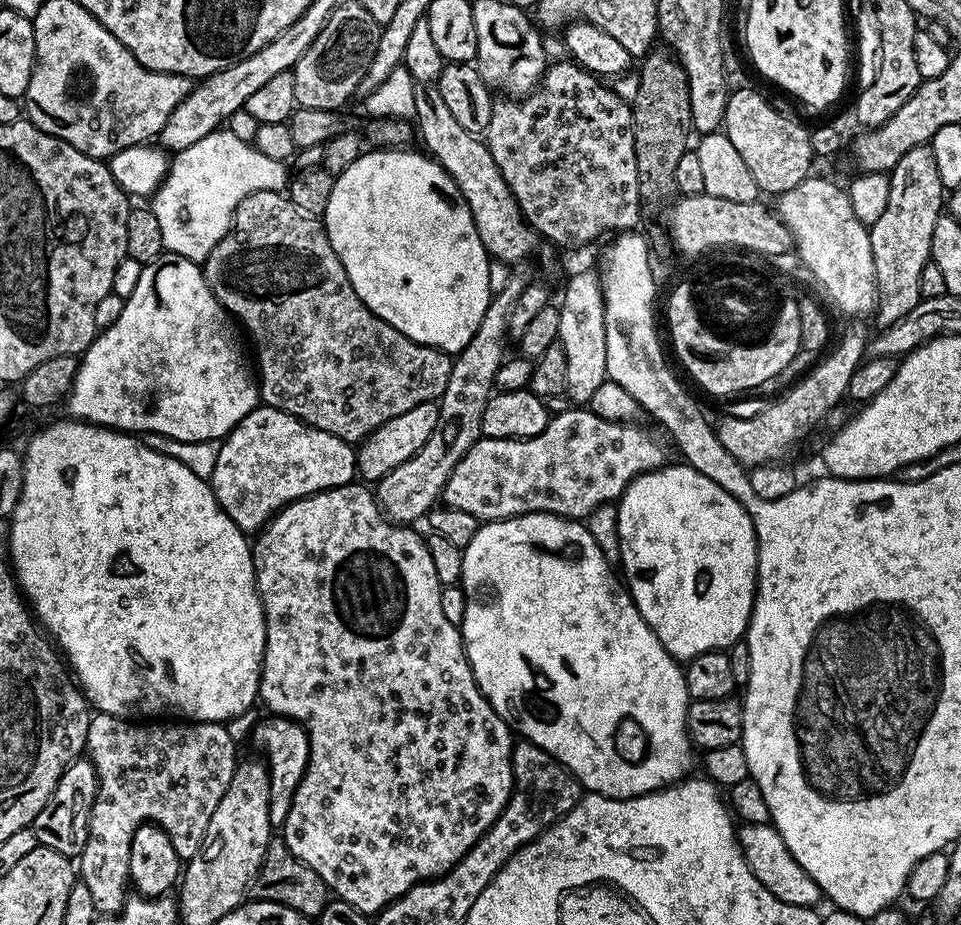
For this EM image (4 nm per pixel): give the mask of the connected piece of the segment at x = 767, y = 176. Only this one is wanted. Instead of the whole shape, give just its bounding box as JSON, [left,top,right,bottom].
[722,88,814,193]

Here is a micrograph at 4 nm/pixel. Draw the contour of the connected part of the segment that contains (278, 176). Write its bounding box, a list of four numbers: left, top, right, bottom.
[150,130,290,262]

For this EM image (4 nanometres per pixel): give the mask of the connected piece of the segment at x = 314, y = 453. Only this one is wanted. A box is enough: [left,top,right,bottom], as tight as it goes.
[211,406,357,534]

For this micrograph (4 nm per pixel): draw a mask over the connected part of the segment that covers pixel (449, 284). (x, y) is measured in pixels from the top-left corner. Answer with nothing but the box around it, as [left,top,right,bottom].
[322,150,493,354]

